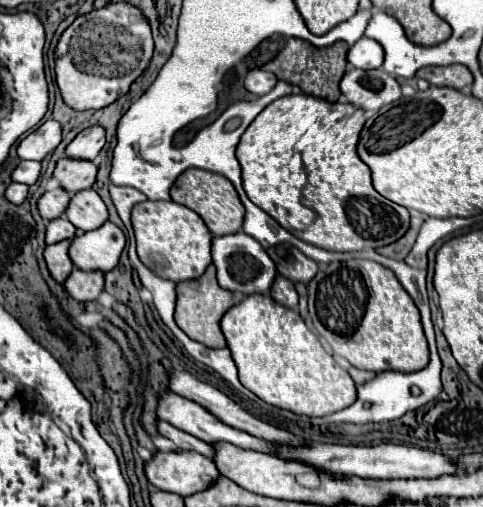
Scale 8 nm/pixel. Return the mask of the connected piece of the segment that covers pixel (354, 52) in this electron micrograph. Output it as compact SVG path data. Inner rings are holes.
M362 37L348 49L348 61L358 69L374 69L382 65L384 53L374 39Z

